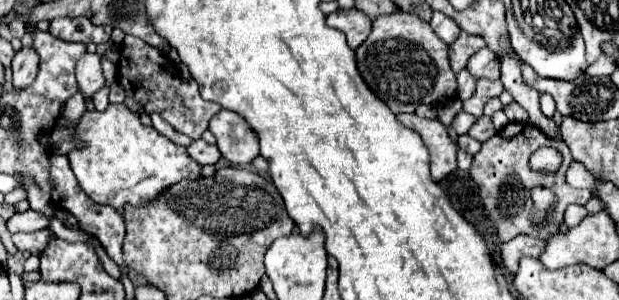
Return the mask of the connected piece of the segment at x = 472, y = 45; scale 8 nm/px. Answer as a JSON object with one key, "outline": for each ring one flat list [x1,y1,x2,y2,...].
{"outline":[[461,33,451,45,449,45,449,63,451,63,451,69,453,73,457,75,465,65,467,65,467,59,485,47,485,41,477,35,469,35,469,33]]}

